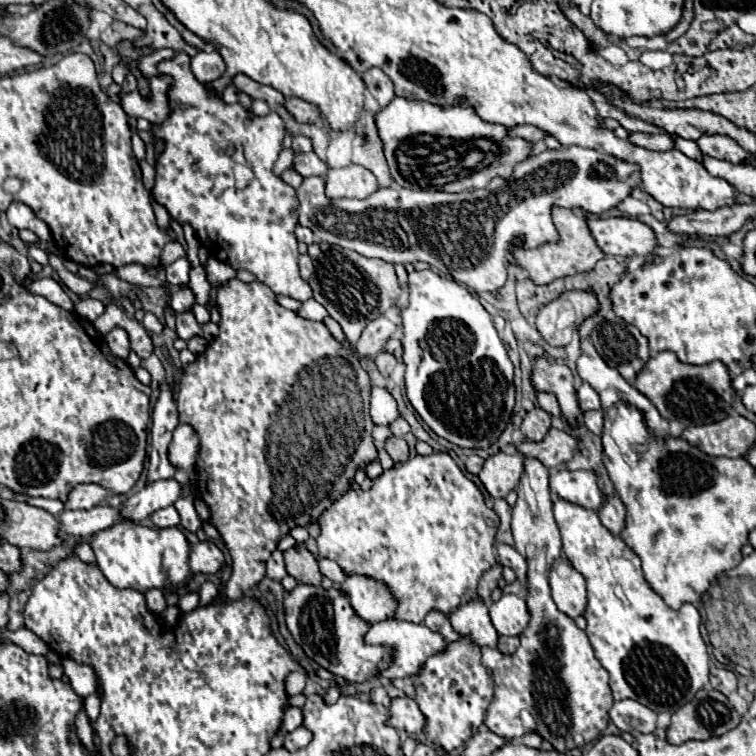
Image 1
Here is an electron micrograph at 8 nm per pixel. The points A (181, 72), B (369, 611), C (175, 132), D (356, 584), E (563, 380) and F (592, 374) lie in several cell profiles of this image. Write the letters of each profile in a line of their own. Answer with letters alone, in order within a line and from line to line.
A C
B D
E
F

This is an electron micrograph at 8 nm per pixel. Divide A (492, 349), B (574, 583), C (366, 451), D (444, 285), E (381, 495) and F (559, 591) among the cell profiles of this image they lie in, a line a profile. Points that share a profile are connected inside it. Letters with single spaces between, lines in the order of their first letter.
A D
B F
C
E

